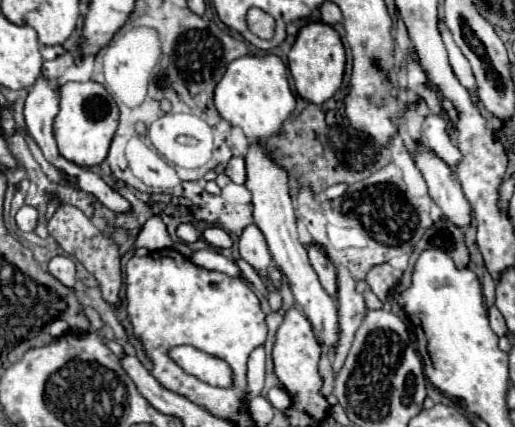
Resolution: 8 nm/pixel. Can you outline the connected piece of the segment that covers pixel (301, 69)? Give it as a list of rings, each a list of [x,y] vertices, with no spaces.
[[[323,22],[307,24],[305,28],[301,28],[289,52],[289,70],[293,76],[295,90],[303,100],[313,104],[323,104],[329,98],[333,98],[341,88],[345,74],[345,50],[339,40],[339,34]]]

